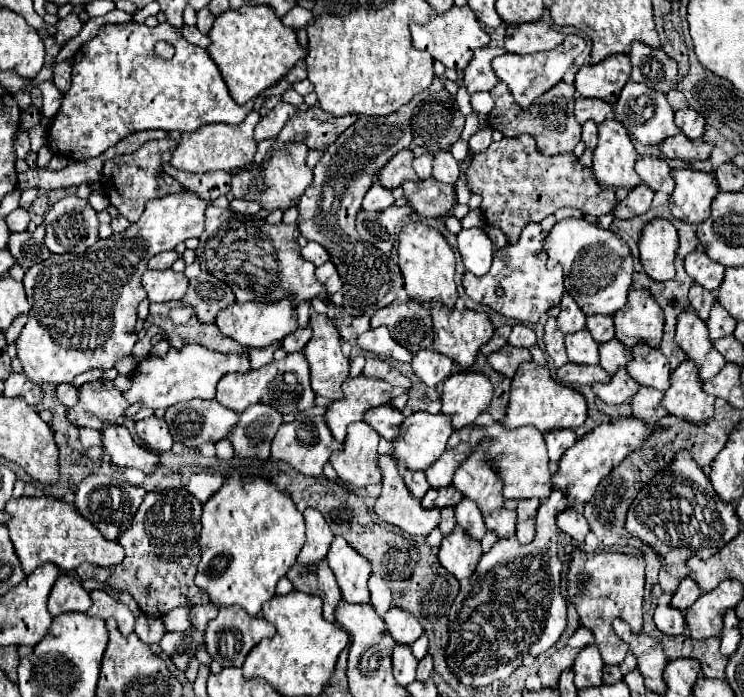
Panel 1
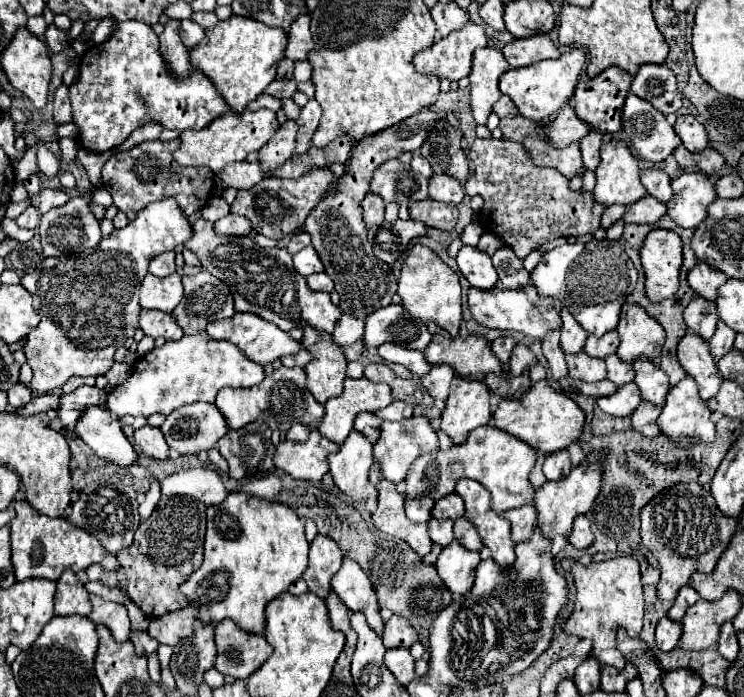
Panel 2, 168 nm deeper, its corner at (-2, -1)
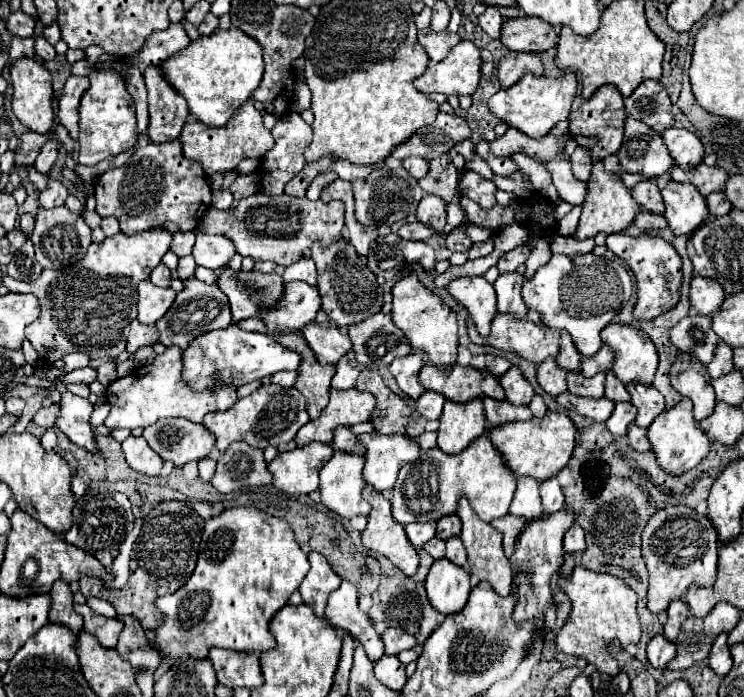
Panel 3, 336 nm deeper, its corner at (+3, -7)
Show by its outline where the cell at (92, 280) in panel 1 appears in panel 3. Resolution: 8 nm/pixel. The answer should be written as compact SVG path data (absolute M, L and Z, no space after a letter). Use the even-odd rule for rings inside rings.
M154 226L134 236L126 236L120 232L116 236L104 238L100 244L92 244L88 248L88 254L68 268L42 270L42 274L34 282L16 280L14 284L22 292L30 292L40 300L40 316L26 328L26 338L38 352L38 360L44 364L54 364L56 360L62 360L72 352L82 352L90 358L118 356L120 352L124 352L128 342L128 324L136 318L136 284L146 280L150 272L162 262L162 256L170 250L170 244L172 234L162 226Z

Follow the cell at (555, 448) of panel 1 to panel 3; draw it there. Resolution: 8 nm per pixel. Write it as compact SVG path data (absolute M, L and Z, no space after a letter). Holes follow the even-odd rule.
M552 476L540 484L540 496L542 496L542 506L544 506L546 514L552 514L564 506L564 492L562 492L562 486L558 484L556 476Z

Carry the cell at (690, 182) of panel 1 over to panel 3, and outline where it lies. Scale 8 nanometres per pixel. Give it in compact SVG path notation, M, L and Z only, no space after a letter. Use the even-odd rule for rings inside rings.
M670 180L662 190L662 198L666 204L664 218L668 220L668 226L674 234L694 234L708 216L706 198L700 196L692 184Z

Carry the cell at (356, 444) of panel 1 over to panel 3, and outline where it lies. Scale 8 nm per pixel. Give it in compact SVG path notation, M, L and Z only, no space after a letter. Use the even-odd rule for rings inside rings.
M334 452L320 470L322 504L332 512L352 518L358 514L368 516L370 502L362 496L364 456L350 452Z

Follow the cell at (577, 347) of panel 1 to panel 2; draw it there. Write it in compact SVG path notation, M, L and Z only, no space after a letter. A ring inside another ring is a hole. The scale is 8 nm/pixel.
M585 352L567 354L567 366L569 366L569 376L573 380L581 380L581 382L601 382L607 376L605 362L601 362L599 358L591 358Z

